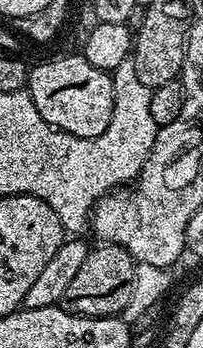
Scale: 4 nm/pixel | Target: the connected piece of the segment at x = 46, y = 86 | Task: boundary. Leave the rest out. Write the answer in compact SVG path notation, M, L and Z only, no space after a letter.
M82 53L63 54L60 58L32 65L25 89L31 95L33 104L37 104L41 120L53 128L64 130L66 134L78 138L96 138L105 132L105 128L109 128L109 120L113 120L115 79L108 71L93 68Z

